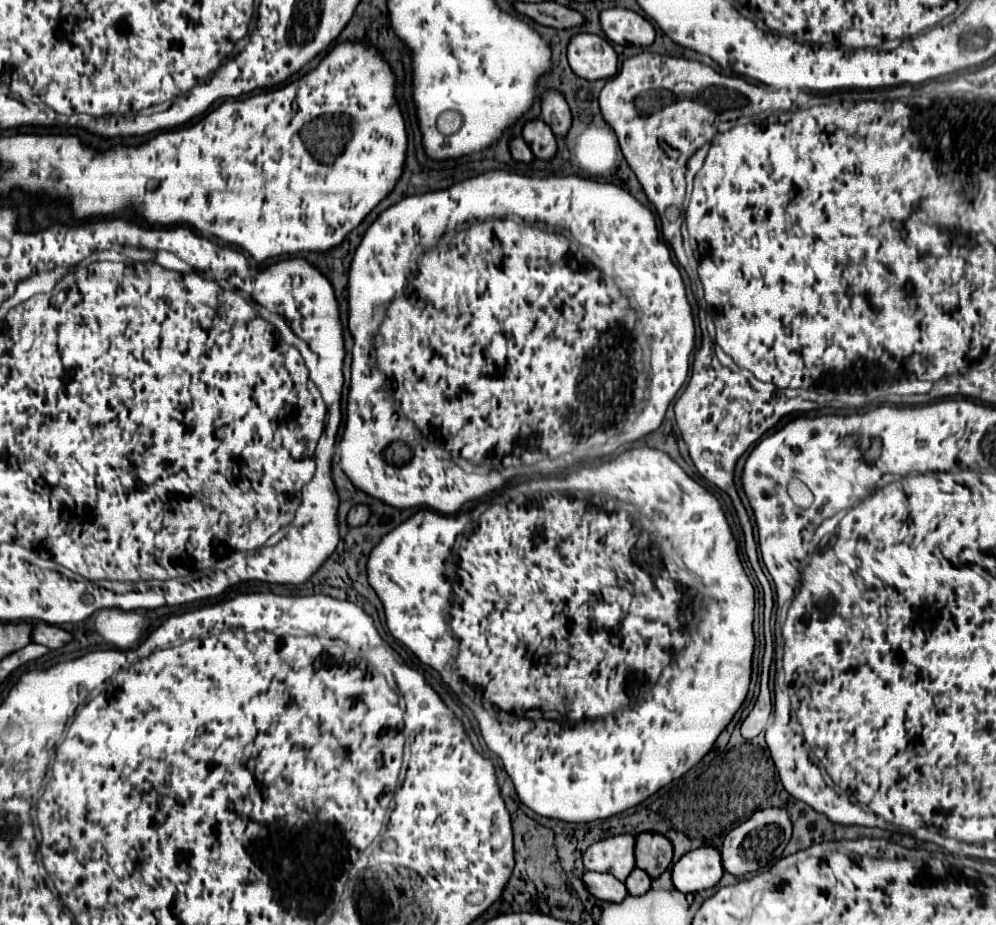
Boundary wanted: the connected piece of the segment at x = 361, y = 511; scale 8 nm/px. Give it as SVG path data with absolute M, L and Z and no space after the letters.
M359 504L359 506L353 506L351 510L349 510L349 514L347 514L347 524L351 526L351 528L357 528L357 526L363 526L367 520L369 520L369 508L367 506L363 506L363 504Z

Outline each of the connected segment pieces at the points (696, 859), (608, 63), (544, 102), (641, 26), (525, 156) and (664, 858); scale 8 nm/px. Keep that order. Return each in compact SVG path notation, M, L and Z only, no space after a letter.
M697 848L685 854L671 872L671 882L675 890L685 894L697 894L701 890L713 888L723 876L721 856L715 848Z
M587 32L571 36L567 60L571 70L585 80L611 78L617 72L617 54L611 44L605 38Z
M545 90L541 96L541 118L551 126L555 136L565 136L571 126L569 106L559 90Z
M615 6L607 8L599 14L601 30L607 40L615 44L633 44L633 46L649 46L655 40L655 28L641 14Z
M511 136L509 138L509 150L511 150L511 156L519 162L531 162L533 160L531 148L527 146L527 142L521 136Z
M639 834L635 838L635 866L647 870L651 878L657 878L671 864L671 842L661 834Z

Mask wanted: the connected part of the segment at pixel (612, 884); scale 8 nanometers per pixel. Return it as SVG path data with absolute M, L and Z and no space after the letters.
M585 872L583 884L587 886L587 892L605 902L621 902L627 896L627 888L623 882L613 878L611 874L599 874L599 872Z

